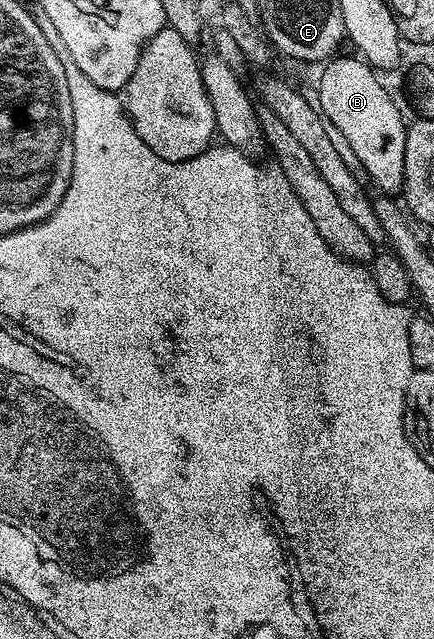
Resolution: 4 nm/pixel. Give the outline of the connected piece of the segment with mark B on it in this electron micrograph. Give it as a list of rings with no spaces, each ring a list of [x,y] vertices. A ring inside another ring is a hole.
[[[334,57],[325,64],[322,76],[318,79],[318,99],[316,106],[327,124],[340,136],[341,142],[350,146],[352,154],[358,158],[366,175],[379,187],[379,192],[394,197],[401,192],[404,181],[404,141],[406,140],[407,120],[402,120],[402,111],[394,104],[394,99],[382,88],[375,68],[358,57]]]

